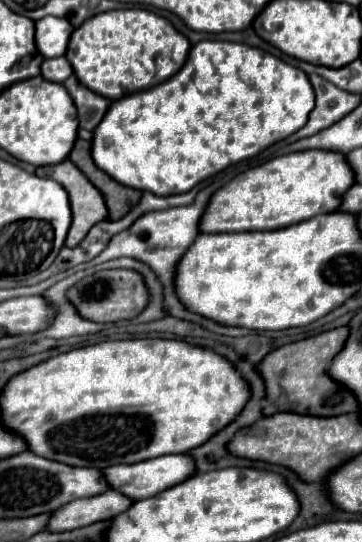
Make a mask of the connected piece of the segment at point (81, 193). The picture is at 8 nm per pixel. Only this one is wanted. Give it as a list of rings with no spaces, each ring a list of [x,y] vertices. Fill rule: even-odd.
[[[63,160],[59,164],[49,166],[47,174],[55,182],[59,182],[69,194],[73,220],[65,244],[73,248],[87,236],[93,224],[107,218],[105,200],[101,192],[83,176],[83,172],[71,160]]]

